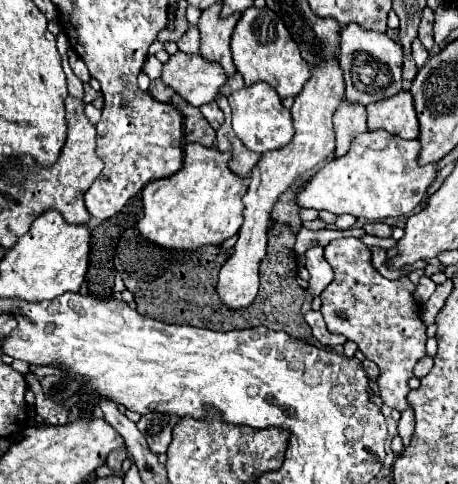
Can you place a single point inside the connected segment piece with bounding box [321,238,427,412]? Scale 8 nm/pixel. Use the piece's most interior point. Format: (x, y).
(383, 319)

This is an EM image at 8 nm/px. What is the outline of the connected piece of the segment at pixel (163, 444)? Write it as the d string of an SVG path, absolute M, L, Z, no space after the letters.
M151 412L151 414L141 416L137 428L147 438L147 444L153 452L165 452L171 444L171 432L177 420L179 420L177 414Z

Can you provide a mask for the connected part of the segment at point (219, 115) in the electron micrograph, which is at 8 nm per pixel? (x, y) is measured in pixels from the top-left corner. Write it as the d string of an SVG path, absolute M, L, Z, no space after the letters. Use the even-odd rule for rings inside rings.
M209 102L201 106L201 114L207 118L207 122L213 126L213 130L219 130L219 126L223 124L223 112L217 106L217 102Z

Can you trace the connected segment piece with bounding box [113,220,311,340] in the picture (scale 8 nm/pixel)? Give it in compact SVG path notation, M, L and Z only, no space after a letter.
M271 220L267 232L267 256L259 264L259 294L249 308L233 310L221 302L217 296L217 272L221 264L233 254L233 248L225 250L221 246L205 246L193 252L171 252L149 240L145 240L135 228L125 230L115 248L115 268L123 278L125 288L135 296L137 312L143 316L173 322L173 324L191 324L209 330L245 330L255 326L267 326L273 330L283 330L293 338L307 340L311 328L301 314L305 300L303 288L297 284L297 256L293 252L295 232L289 224L279 224Z

